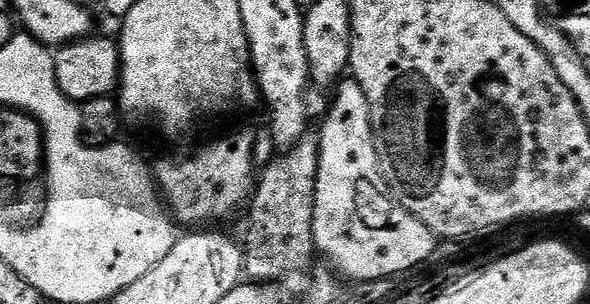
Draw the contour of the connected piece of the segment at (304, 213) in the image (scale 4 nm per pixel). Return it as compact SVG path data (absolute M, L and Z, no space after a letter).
M308 132L303 135L303 139L299 141L298 146L294 147L290 152L283 152L280 158L275 158L267 167L262 167L261 173L257 178L255 192L249 203L249 211L251 215L247 218L247 242L245 241L245 274L252 282L269 282L282 283L283 278L287 278L290 274L295 274L298 270L303 270L311 262L311 257L316 257L315 248L315 221L313 220L313 212L315 211L315 193L317 192L317 180L319 179L319 134Z

